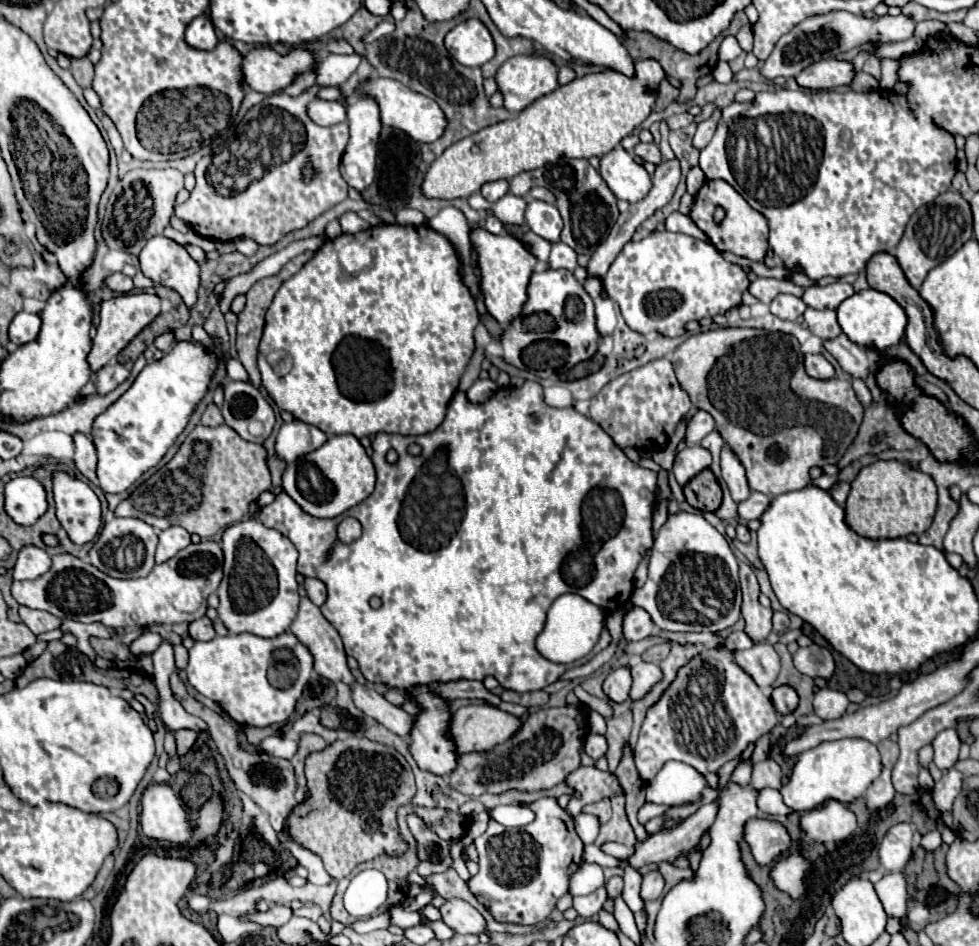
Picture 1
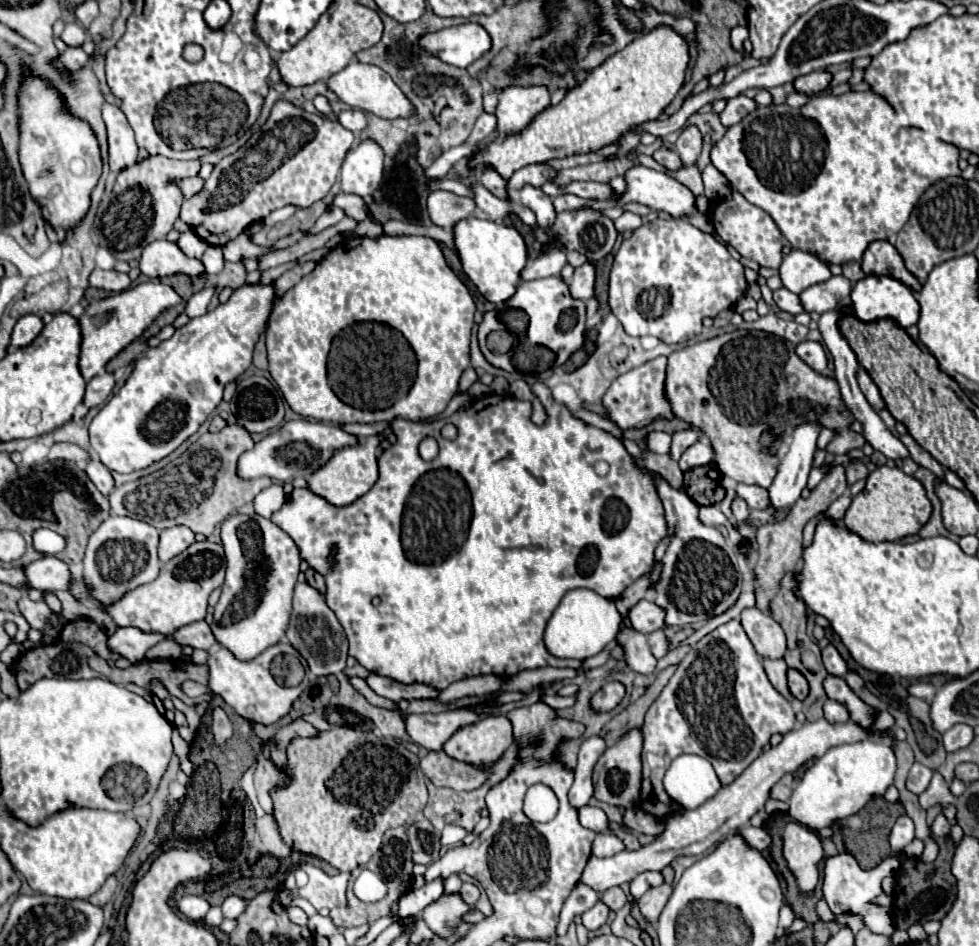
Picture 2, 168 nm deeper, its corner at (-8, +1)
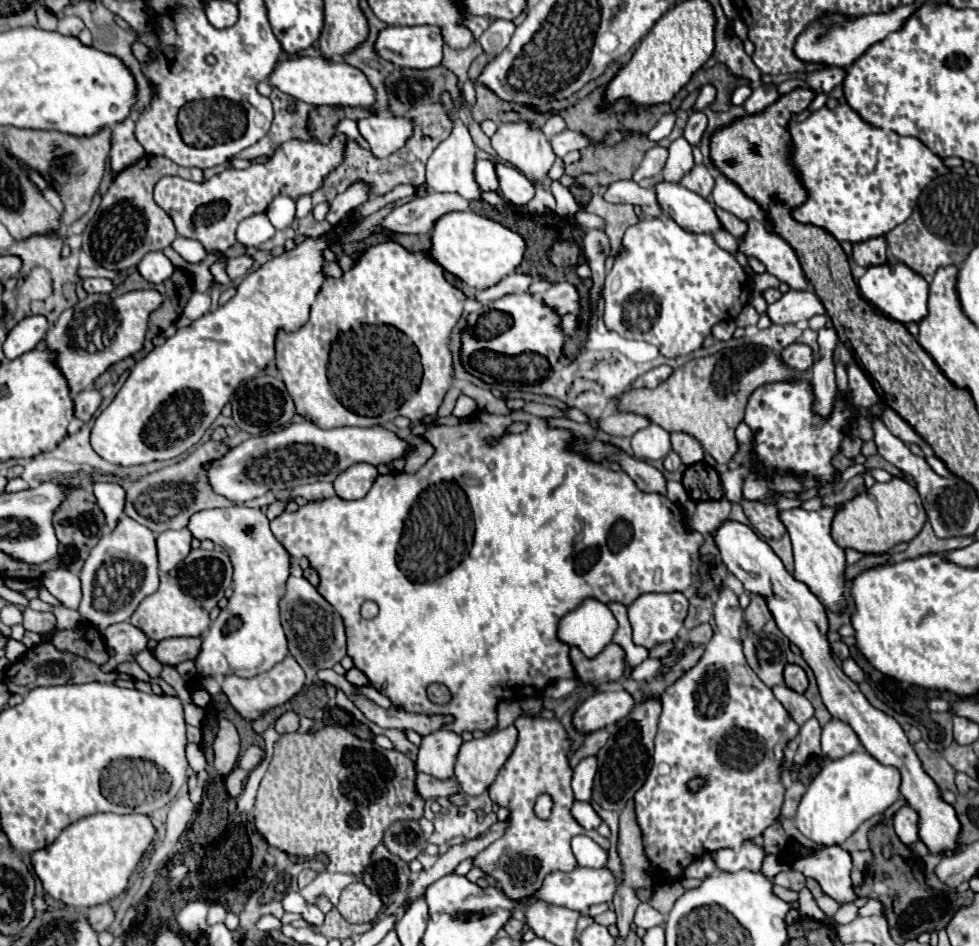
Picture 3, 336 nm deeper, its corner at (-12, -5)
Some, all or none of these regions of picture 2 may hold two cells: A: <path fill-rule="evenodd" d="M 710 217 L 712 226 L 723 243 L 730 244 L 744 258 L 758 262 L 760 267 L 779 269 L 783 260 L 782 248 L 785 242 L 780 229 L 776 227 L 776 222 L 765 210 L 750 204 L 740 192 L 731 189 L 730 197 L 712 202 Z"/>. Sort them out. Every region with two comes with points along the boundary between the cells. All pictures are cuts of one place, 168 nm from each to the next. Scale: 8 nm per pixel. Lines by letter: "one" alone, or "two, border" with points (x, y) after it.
A: one

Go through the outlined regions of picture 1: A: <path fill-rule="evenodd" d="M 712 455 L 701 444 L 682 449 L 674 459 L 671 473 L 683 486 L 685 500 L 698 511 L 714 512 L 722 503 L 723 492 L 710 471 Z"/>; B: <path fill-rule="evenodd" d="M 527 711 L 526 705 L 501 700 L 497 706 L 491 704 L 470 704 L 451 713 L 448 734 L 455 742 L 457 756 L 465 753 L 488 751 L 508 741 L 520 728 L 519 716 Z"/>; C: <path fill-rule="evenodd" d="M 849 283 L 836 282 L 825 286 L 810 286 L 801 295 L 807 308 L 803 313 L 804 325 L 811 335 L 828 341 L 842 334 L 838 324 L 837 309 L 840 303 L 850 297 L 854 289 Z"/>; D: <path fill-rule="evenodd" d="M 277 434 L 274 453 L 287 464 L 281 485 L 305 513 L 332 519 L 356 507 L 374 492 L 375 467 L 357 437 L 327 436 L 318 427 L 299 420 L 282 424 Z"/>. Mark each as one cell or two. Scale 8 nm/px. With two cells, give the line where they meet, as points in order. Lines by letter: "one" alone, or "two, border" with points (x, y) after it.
A: two, border (708, 469), (703, 468), (700, 470), (683, 486)
B: two, border (496, 707), (507, 712), (518, 717)
C: two, border (807, 307), (822, 309), (836, 310)
D: two, border (329, 436), (320, 446), (287, 464)

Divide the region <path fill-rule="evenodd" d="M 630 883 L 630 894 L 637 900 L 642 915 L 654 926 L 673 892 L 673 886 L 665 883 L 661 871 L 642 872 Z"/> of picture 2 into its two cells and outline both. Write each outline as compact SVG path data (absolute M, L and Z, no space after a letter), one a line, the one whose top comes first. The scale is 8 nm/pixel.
M649 871L642 872L640 875L636 875L630 883L630 894L633 899L639 899L642 897L649 888L654 888L656 885L665 883L661 871Z
M662 883L654 888L649 888L641 898L637 899L640 912L652 925L657 925L658 917L664 910L664 906L666 906L672 892L672 885Z

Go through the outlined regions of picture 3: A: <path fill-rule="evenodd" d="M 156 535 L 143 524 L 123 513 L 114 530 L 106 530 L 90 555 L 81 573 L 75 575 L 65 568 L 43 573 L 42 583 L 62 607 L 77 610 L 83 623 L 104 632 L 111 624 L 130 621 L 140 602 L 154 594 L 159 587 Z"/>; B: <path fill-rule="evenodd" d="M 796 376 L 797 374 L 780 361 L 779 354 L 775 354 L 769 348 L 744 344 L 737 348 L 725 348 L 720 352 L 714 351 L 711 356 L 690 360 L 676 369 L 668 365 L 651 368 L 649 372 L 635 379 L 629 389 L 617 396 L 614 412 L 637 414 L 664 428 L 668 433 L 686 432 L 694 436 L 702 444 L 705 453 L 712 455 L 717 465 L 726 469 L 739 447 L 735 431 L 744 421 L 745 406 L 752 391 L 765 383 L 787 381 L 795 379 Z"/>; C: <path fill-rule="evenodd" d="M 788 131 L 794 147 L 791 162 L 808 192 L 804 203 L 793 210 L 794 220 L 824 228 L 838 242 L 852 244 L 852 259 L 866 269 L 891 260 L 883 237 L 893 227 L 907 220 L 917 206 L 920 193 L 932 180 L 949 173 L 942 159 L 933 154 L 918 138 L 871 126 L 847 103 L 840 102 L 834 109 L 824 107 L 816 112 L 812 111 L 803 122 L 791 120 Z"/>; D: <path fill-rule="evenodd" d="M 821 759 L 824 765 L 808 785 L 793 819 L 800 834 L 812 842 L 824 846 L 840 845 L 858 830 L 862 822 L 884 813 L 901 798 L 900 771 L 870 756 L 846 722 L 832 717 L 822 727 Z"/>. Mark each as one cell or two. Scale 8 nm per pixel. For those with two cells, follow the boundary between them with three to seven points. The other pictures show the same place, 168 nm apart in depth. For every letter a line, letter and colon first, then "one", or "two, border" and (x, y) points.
A: two, border (79, 575), (81, 598), (77, 609)
B: two, border (674, 369), (664, 381), (655, 387), (631, 387)
C: two, border (882, 237), (880, 235), (869, 237), (852, 245)
D: two, border (861, 748), (837, 759), (824, 761)

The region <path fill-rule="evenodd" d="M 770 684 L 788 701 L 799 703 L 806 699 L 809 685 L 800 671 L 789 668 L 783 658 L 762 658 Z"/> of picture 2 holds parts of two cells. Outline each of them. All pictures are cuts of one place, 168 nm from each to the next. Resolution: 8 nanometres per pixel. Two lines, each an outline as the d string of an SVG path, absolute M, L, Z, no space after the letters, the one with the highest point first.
M762 658L762 667L766 671L770 684L776 688L784 698L788 701L794 702L793 696L790 695L787 685L787 673L789 670L786 661L783 658Z
M789 668L787 673L787 685L794 702L799 703L808 696L809 685L800 671Z

